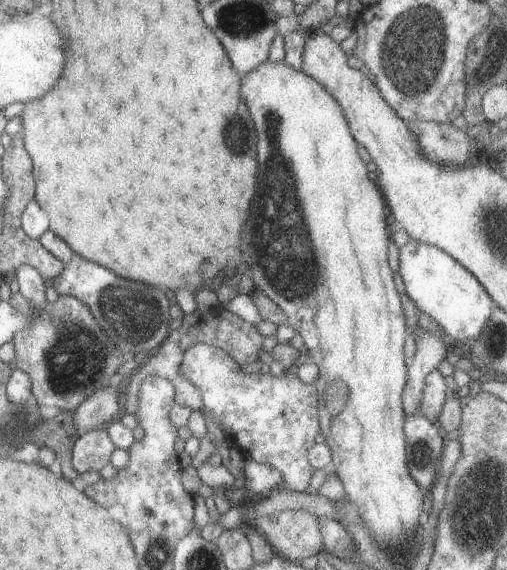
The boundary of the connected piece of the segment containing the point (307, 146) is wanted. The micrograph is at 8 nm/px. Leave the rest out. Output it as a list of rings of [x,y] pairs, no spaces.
[[[268,59],[241,77],[243,79],[239,85],[239,97],[249,109],[251,121],[257,131],[257,163],[259,163],[259,183],[257,183],[255,199],[251,201],[251,215],[247,217],[247,223],[243,225],[243,231],[241,231],[240,246],[243,258],[249,265],[247,275],[251,277],[254,289],[263,292],[283,311],[287,318],[286,325],[290,325],[295,333],[301,336],[307,355],[306,359],[317,366],[318,374],[314,384],[318,391],[320,440],[329,448],[330,467],[334,468],[336,476],[341,480],[344,496],[358,507],[360,518],[377,543],[387,542],[389,547],[393,544],[402,546],[402,543],[408,542],[414,534],[422,503],[421,491],[413,483],[406,464],[406,447],[402,430],[405,415],[402,412],[400,397],[406,382],[408,361],[404,357],[404,341],[409,333],[402,314],[400,295],[393,284],[392,272],[387,266],[387,245],[391,242],[385,224],[387,209],[378,186],[367,178],[366,163],[357,154],[358,145],[349,131],[343,110],[319,83],[305,75],[300,69],[295,71],[282,61],[270,62]]]

